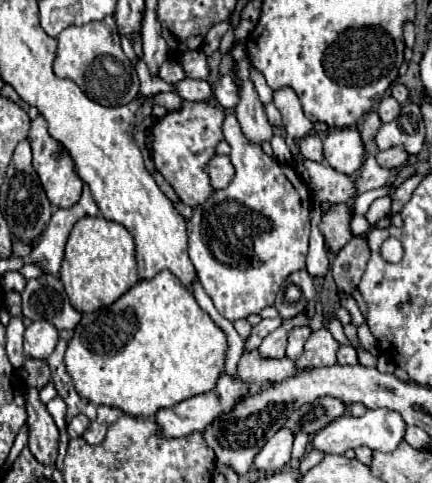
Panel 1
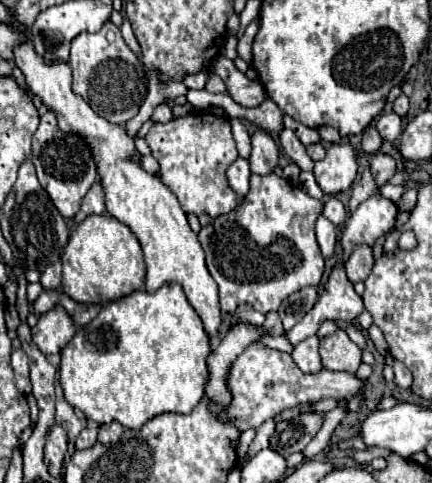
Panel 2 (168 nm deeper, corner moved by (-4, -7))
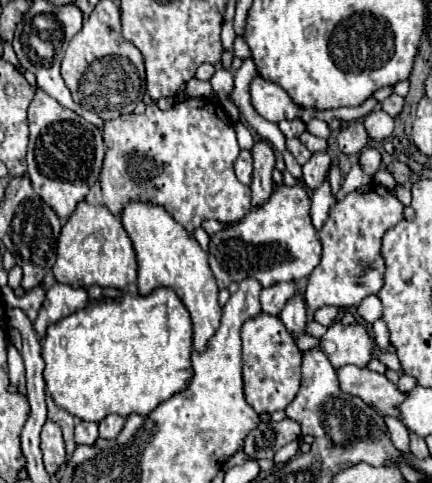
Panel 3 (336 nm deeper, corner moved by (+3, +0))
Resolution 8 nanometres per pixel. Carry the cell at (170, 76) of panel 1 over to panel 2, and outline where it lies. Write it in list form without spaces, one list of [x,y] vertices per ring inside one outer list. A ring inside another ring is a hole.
[[[205,69],[205,71],[199,71],[199,73],[195,73],[195,75],[187,75],[187,77],[183,79],[183,83],[185,83],[189,89],[205,89],[205,83],[207,83],[209,75],[211,75],[211,73]]]

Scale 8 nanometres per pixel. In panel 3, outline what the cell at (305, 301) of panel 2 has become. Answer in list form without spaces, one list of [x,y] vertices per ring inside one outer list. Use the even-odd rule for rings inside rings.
[[[294,294],[288,298],[284,310],[280,312],[280,320],[284,322],[284,326],[294,334],[304,334],[304,324],[306,324],[306,306],[300,294]]]

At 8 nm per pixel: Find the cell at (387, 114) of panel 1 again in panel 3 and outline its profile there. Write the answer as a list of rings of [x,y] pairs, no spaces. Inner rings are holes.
[[[372,110],[366,118],[364,118],[364,126],[368,130],[368,136],[372,140],[384,140],[392,134],[394,130],[394,118],[390,114],[386,114],[384,110]]]

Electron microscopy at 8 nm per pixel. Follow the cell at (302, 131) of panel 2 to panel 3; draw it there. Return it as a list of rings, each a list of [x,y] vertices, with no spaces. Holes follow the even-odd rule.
[[[312,118],[306,122],[306,132],[318,136],[318,138],[328,138],[330,136],[330,130],[328,130],[328,124],[318,120],[318,118]]]

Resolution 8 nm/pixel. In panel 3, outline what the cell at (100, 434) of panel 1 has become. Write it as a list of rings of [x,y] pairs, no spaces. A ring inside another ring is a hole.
[[[108,414],[104,420],[98,422],[100,438],[116,438],[124,426],[124,418],[118,414]]]

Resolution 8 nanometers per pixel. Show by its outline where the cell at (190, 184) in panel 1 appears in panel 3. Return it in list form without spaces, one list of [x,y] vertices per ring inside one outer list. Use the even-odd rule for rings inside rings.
[[[186,98],[174,104],[170,110],[162,112],[156,104],[146,106],[144,114],[128,114],[116,120],[106,122],[104,126],[106,158],[100,174],[104,204],[112,214],[118,214],[128,200],[144,200],[164,206],[176,222],[180,222],[190,234],[206,218],[214,218],[222,224],[236,222],[244,218],[244,212],[250,208],[250,188],[240,184],[234,176],[234,160],[240,152],[236,142],[236,132],[228,118],[224,118],[218,108],[202,98]]]

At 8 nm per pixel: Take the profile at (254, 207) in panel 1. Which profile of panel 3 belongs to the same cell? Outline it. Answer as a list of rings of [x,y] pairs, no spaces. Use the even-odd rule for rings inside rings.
[[[280,182],[274,186],[268,202],[232,224],[226,224],[220,232],[210,236],[208,264],[214,272],[218,288],[228,288],[232,282],[254,278],[262,288],[270,288],[280,282],[300,282],[320,264],[322,246],[318,232],[310,224],[310,196],[302,184],[286,186]]]

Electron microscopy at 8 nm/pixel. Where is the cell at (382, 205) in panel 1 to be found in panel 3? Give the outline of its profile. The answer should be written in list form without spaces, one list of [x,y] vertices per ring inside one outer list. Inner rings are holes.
[[[376,182],[362,186],[330,208],[330,218],[318,232],[318,238],[322,242],[322,260],[308,276],[304,290],[308,314],[316,312],[322,306],[356,308],[364,300],[364,296],[376,294],[382,288],[382,236],[388,228],[396,226],[404,218],[402,212],[404,206],[398,202],[398,198]]]

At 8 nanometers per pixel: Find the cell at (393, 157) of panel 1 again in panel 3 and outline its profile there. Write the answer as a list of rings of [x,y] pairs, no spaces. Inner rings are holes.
[[[364,148],[360,152],[360,166],[362,166],[364,174],[368,174],[370,178],[374,178],[380,164],[382,164],[382,156],[380,156],[380,152],[376,148]]]

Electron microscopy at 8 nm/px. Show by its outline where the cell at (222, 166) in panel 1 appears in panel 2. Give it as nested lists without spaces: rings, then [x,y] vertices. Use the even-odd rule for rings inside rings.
[[[237,159],[235,163],[231,163],[231,167],[227,169],[227,179],[229,185],[233,187],[233,191],[243,197],[249,191],[249,177],[251,177],[251,169],[249,169],[249,161],[247,159]]]

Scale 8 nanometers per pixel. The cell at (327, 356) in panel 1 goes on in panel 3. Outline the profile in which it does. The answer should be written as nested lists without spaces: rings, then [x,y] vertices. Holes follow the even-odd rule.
[[[332,324],[320,338],[320,349],[326,353],[334,368],[340,368],[344,364],[364,368],[372,358],[372,340],[362,324]]]

